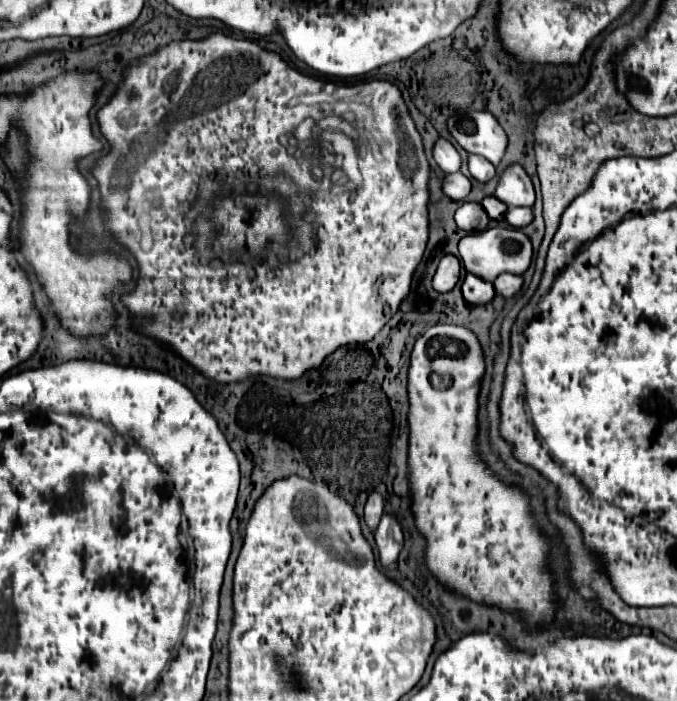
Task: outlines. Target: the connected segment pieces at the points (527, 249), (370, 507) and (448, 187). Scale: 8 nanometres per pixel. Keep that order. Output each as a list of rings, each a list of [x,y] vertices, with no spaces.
[[[487,228],[483,232],[473,232],[463,236],[459,242],[459,256],[467,272],[487,282],[493,282],[503,272],[523,274],[531,264],[533,248],[531,240],[519,228]]]
[[[373,492],[367,498],[367,504],[365,504],[365,522],[371,530],[377,528],[377,524],[381,520],[381,514],[383,514],[383,498],[377,492]]]
[[[455,172],[455,174],[447,174],[447,176],[443,178],[441,188],[443,188],[443,194],[445,194],[447,198],[461,202],[461,200],[467,198],[467,194],[471,192],[471,182],[469,182],[469,178],[465,178],[461,172]]]

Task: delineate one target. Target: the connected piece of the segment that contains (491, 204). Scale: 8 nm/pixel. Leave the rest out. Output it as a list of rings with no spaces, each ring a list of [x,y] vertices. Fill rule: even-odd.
[[[487,196],[487,198],[483,198],[481,206],[485,208],[485,212],[487,212],[487,216],[489,216],[491,220],[503,220],[505,210],[507,210],[507,206],[505,206],[501,200],[497,200],[495,196]]]

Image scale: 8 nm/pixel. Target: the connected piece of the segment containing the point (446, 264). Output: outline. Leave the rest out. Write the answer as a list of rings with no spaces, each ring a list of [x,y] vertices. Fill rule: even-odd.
[[[451,254],[443,256],[439,262],[439,268],[437,268],[437,274],[433,278],[433,290],[451,292],[459,280],[459,268],[461,266],[459,266],[459,260],[455,256],[451,256]]]

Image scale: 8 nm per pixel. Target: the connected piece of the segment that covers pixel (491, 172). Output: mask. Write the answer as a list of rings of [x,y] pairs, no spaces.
[[[471,154],[467,166],[469,166],[471,176],[475,180],[479,180],[479,182],[487,182],[487,180],[491,180],[495,176],[495,166],[491,162],[487,162],[485,158],[481,158],[481,156],[473,156]]]

